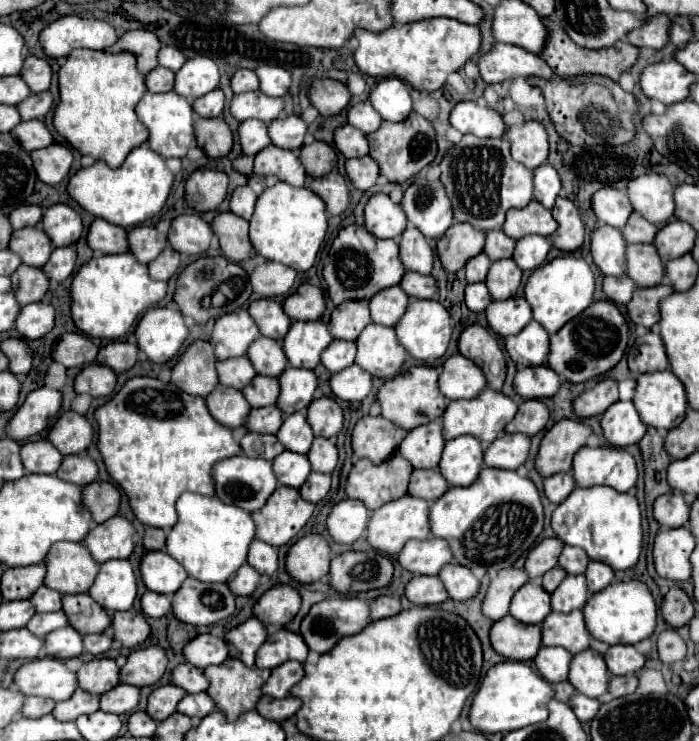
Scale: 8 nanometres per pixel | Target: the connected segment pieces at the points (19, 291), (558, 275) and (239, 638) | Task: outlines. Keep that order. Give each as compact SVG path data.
M20 265L20 269L12 275L12 281L16 281L16 297L20 297L20 305L42 301L50 287L46 273L30 265Z
M564 255L564 257L552 259L550 263L542 265L530 275L524 287L524 297L532 305L534 319L548 333L556 333L558 329L564 327L564 323L580 315L594 301L594 289L596 289L596 281L590 265L582 257Z
M250 617L246 623L228 631L226 641L238 651L238 659L244 661L244 665L252 667L256 651L266 641L266 637L268 637L266 625L262 621L258 621L256 617Z

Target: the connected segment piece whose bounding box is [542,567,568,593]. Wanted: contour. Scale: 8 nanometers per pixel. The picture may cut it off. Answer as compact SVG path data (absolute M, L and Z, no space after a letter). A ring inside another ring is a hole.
M556 567L556 569L548 571L548 573L544 573L544 577L542 577L542 587L544 587L548 593L554 593L556 587L562 583L562 579L564 579L566 575L568 575L568 573L564 573L564 569Z

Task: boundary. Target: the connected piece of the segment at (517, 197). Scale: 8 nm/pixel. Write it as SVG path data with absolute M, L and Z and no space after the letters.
M464 135L458 145L446 151L440 169L440 181L444 181L448 189L456 221L466 221L482 231L492 231L496 225L502 225L508 209L522 209L534 199L534 175L526 165L512 159L508 139L478 139L474 135Z

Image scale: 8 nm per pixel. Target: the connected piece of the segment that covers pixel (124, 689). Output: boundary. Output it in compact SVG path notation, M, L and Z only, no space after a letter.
M126 683L116 685L114 689L110 689L100 697L100 709L116 715L132 713L138 707L138 703L140 703L140 689Z

